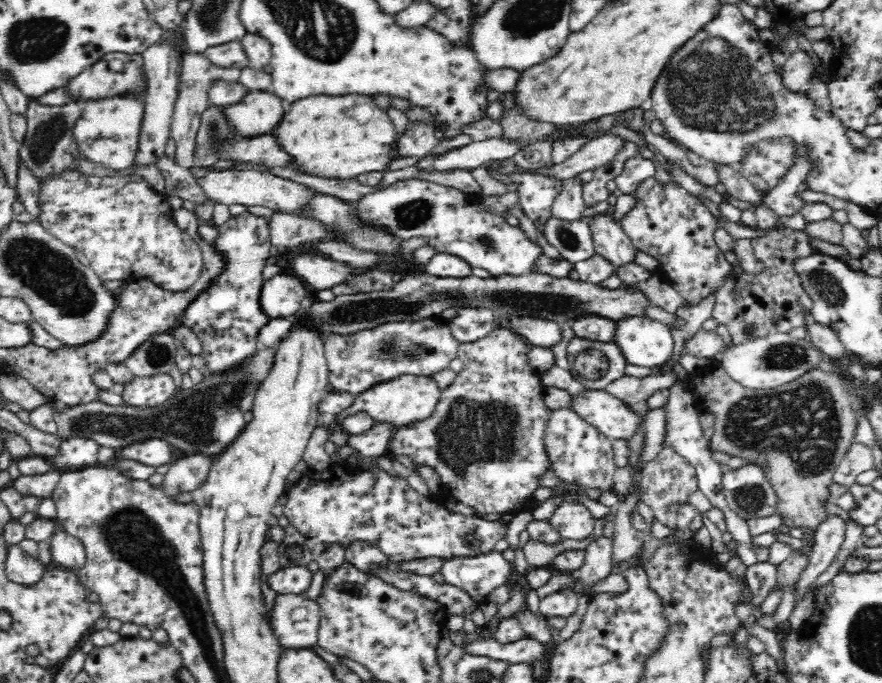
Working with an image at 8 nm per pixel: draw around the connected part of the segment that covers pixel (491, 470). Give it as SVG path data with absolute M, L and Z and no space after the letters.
M499 326L488 336L476 342L461 343L458 358L462 361L464 366L456 375L454 384L450 384L450 386L447 386L441 391L440 400L435 406L434 412L427 419L397 429L397 432L392 436L389 442L389 455L404 454L404 456L408 456L408 458L410 458L414 464L418 464L418 466L430 466L430 468L434 468L436 474L440 474L442 482L440 494L447 499L451 498L454 502L462 502L462 504L473 508L476 513L482 515L490 513L504 515L507 513L516 514L522 511L528 498L541 486L539 484L539 477L548 471L548 455L546 455L546 451L544 451L542 434L544 434L544 428L546 428L546 422L548 422L551 412L550 409L546 408L544 399L542 399L544 386L541 383L540 374L528 365L526 359L528 348L529 345L514 331Z

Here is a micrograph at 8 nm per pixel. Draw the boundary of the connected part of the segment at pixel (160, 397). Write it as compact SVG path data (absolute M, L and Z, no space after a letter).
M168 373L136 377L124 386L122 398L133 407L155 407L170 400L178 390Z

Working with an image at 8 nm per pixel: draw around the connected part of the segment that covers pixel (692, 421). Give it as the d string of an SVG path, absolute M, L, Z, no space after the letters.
M682 381L677 382L669 388L669 399L664 406L664 415L666 415L666 424L664 428L664 440L662 446L674 449L676 454L684 457L690 463L697 473L697 485L703 494L708 498L713 507L721 510L729 508L725 499L725 488L722 484L724 471L713 459L710 453L710 440L704 437L704 431L700 425L700 408L692 401L692 393L686 390Z

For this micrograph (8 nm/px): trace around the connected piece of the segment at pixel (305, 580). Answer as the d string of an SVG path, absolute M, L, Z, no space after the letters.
M304 566L282 567L281 570L264 579L269 588L277 595L306 594L312 580L313 572Z

